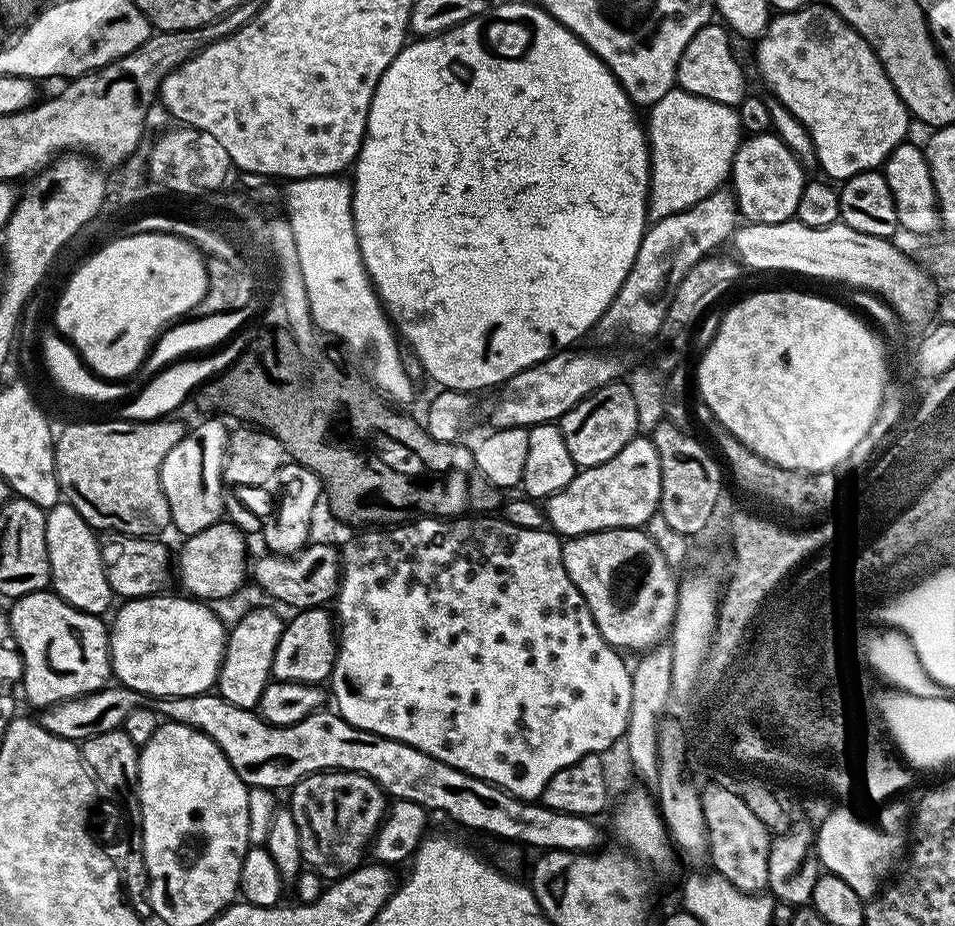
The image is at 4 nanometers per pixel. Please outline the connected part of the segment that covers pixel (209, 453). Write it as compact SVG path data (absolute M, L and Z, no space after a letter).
M204 418L196 429L185 431L182 442L166 454L166 462L162 462L160 481L162 490L166 494L166 502L170 506L171 527L181 532L181 537L187 538L206 530L206 526L216 524L226 508L226 485L224 483L224 458L228 455L228 437L230 428L220 418Z

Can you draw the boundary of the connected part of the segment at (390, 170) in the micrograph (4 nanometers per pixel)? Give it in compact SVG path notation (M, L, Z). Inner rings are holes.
M535 3L500 4L495 8L496 5L485 12L483 16L474 18L470 22L462 22L462 26L452 28L448 32L443 32L437 36L416 38L405 43L402 51L394 58L394 62L390 62L390 66L382 74L382 78L374 90L374 98L368 111L368 129L364 131L364 143L360 145L360 155L354 161L356 177L351 177L350 180L352 186L352 217L356 223L356 237L362 254L364 269L368 272L376 295L379 296L395 331L417 352L428 380L437 380L441 389L469 394L475 393L475 388L494 387L493 389L495 389L497 386L503 385L504 381L510 379L514 374L542 363L547 356L553 355L557 350L564 350L575 345L572 343L583 332L591 333L600 321L602 313L608 309L610 302L618 294L622 282L626 282L626 274L630 274L630 266L634 266L638 246L642 242L645 227L650 220L648 215L648 174L650 171L648 138L645 125L642 123L641 117L640 120L636 117L637 109L629 100L628 95L624 93L624 87L616 81L612 71L569 28L563 28L550 13L536 7Z

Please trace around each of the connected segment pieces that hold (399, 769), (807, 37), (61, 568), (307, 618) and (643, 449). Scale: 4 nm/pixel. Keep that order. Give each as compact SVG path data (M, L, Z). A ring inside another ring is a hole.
M215 691L193 696L165 696L155 701L154 707L165 721L185 724L209 736L222 750L222 754L226 754L230 766L234 766L238 778L242 778L242 782L247 784L249 789L288 790L302 778L313 776L316 772L333 770L361 772L364 776L369 776L379 788L384 789L389 797L418 802L432 814L445 812L450 819L457 820L464 828L473 828L476 832L489 832L490 835L508 840L504 842L511 842L516 846L525 844L528 848L540 848L536 850L590 852L599 845L596 843L600 840L600 832L592 825L595 823L589 817L550 810L539 802L519 800L517 796L511 796L482 778L474 778L454 766L446 766L446 762L430 758L430 754L414 746L378 734L370 734L366 730L358 730L332 710L315 712L293 724L268 724L253 709L234 706Z
M812 2L809 3L807 8L799 8L793 12L781 12L773 15L764 35L755 41L756 64L760 67L760 74L765 82L768 83L769 90L772 91L771 95L775 99L780 100L782 106L786 106L786 110L790 110L790 114L794 114L794 118L798 118L798 122L802 122L802 126L806 126L806 130L814 142L819 171L824 171L825 173L821 173L829 181L843 182L859 172L871 172L879 169L884 161L887 160L890 153L899 144L905 143L909 139L908 120L910 121L910 113L908 107L902 102L902 98L894 90L894 86L890 82L890 78L886 74L882 62L874 54L872 47L834 9L825 6L823 3L820 4Z
M59 502L46 512L46 550L50 558L51 591L78 610L103 617L104 611L113 607L114 593L106 578L97 529L91 528L74 506Z
M321 606L301 608L293 616L296 617L285 623L282 638L278 638L278 650L274 650L272 680L323 685L331 677L338 647L338 628L333 613Z
M637 434L629 444L622 446L610 462L602 462L602 466L581 468L575 478L562 490L558 490L546 501L546 520L551 531L561 538L585 536L591 532L601 532L611 528L639 528L645 527L651 516L657 515L660 507L660 491L662 490L662 470L658 450L654 442L644 434Z

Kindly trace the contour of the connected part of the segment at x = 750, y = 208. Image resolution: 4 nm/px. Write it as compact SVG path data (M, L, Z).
M774 134L749 135L736 151L730 188L736 194L741 217L747 223L773 224L793 219L805 183L806 170L796 161L792 151Z

